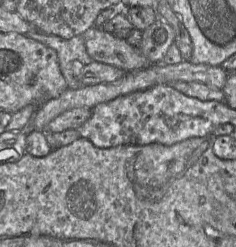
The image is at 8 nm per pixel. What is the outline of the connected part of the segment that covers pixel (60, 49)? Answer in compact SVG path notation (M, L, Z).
M32 31L24 35L44 44L57 53L59 67L69 89L82 87L79 82L79 75L82 69L93 61L87 53L82 35L71 39L47 35L40 31Z

